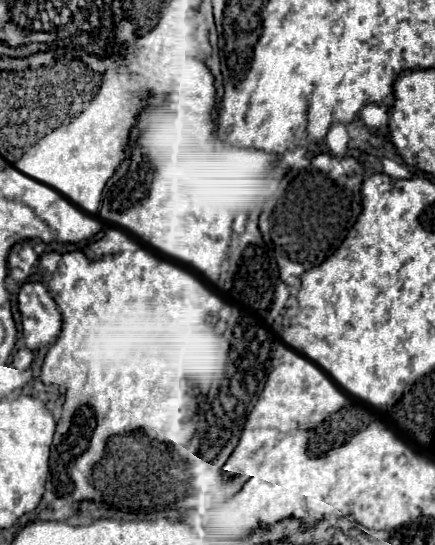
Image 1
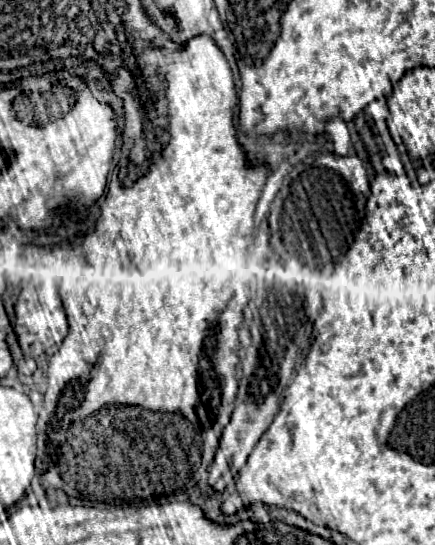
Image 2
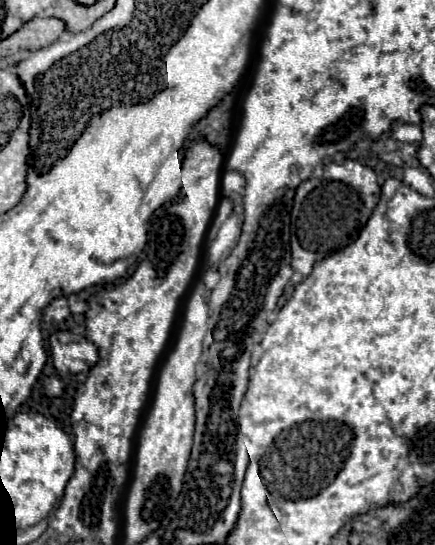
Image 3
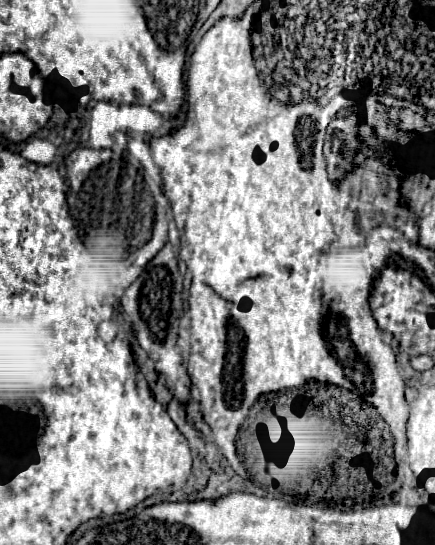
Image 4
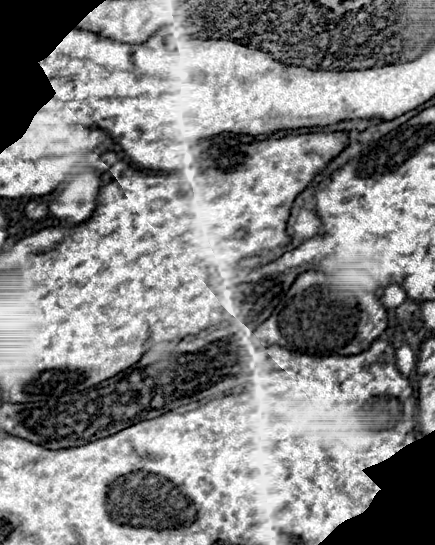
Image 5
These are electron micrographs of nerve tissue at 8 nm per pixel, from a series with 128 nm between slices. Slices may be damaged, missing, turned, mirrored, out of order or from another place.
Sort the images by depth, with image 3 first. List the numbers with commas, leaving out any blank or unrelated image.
3, 5, 1, 2, 4

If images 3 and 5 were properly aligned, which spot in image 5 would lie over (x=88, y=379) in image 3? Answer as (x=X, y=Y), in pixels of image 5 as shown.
(x=64, y=235)

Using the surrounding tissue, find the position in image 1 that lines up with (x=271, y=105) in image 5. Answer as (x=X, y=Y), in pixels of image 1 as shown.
(x=121, y=141)

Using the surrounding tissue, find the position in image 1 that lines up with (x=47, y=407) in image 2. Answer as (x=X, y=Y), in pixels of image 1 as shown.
(x=60, y=413)

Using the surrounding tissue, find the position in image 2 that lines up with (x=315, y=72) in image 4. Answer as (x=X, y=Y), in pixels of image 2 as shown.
(x=112, y=72)

